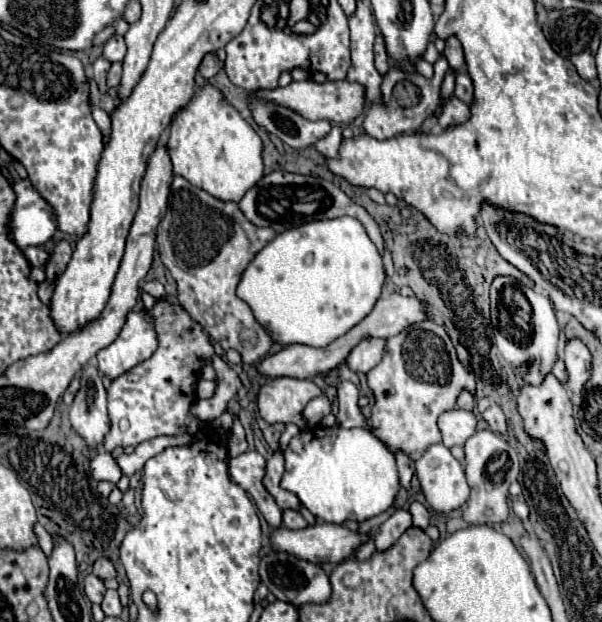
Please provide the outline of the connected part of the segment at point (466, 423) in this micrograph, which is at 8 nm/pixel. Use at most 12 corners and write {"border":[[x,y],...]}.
{"border":[[453,408],[439,416],[447,448],[463,446],[477,430],[475,412]]}

